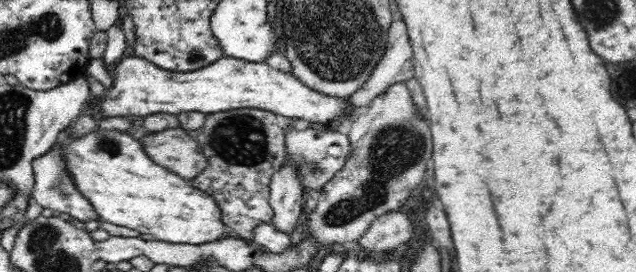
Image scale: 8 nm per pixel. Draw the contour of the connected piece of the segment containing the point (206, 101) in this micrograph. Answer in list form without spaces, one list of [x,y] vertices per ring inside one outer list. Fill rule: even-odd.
[[[137,55],[129,58],[122,58],[114,67],[112,76],[113,86],[106,89],[104,94],[89,100],[88,108],[96,108],[98,114],[105,118],[114,118],[114,116],[139,116],[145,117],[151,114],[198,111],[204,114],[215,112],[231,111],[239,108],[257,108],[265,111],[272,111],[276,114],[288,117],[290,119],[300,119],[309,123],[330,123],[336,118],[346,118],[350,111],[353,110],[347,100],[326,96],[322,92],[312,90],[308,85],[302,84],[293,74],[280,72],[272,68],[267,63],[252,63],[245,59],[236,59],[223,57],[216,60],[207,68],[200,68],[193,72],[171,72],[163,70],[158,66],[146,61]]]

